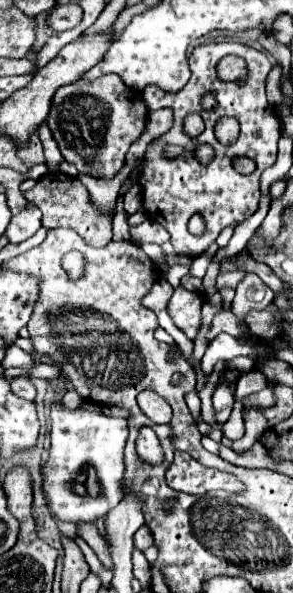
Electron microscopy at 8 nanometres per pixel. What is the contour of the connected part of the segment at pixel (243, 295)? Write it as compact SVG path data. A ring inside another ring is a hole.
M253 273L245 275L243 281L237 285L237 295L233 299L233 315L241 321L241 325L245 329L249 329L249 325L245 323L245 317L251 313L251 311L261 311L265 309L271 301L273 301L275 293Z

